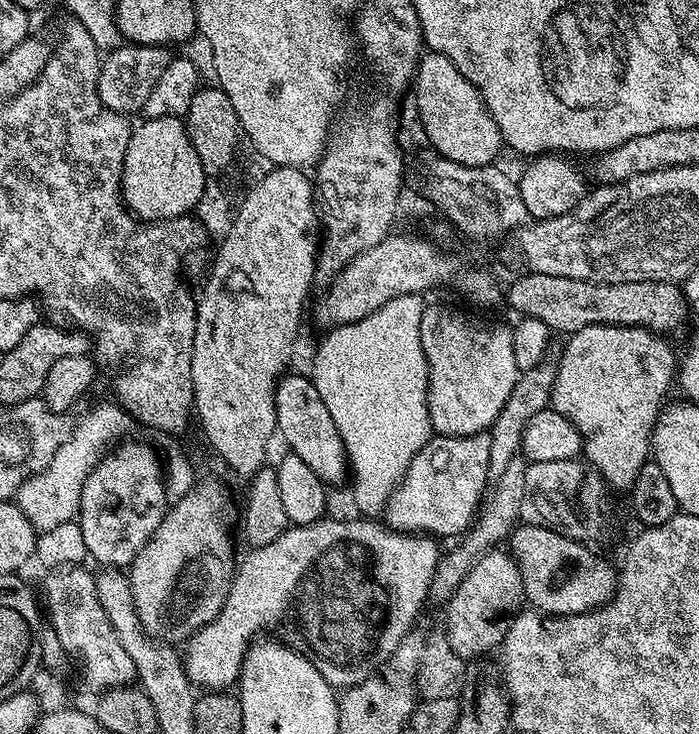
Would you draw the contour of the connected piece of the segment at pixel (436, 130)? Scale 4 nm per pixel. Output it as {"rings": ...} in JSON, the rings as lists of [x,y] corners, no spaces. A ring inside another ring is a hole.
{"rings":[[[431,50],[425,51],[420,57],[420,63],[416,66],[414,77],[414,89],[416,88],[416,112],[420,115],[420,124],[424,127],[424,132],[428,135],[428,140],[433,144],[435,151],[439,155],[445,156],[447,160],[458,162],[462,166],[486,166],[487,164],[496,164],[502,141],[498,122],[490,114],[490,110],[484,104],[480,97],[480,92],[475,84],[471,84],[468,79],[446,58],[441,52]]]}

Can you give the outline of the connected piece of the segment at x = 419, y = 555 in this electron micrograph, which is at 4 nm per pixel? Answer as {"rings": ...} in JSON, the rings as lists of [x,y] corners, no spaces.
{"rings":[[[376,518],[328,519],[289,526],[270,542],[270,546],[251,549],[247,553],[249,556],[237,563],[222,610],[183,645],[184,673],[193,685],[200,687],[201,684],[204,690],[231,689],[239,681],[244,656],[263,633],[260,631],[276,628],[279,624],[296,631],[297,638],[304,643],[303,651],[318,674],[337,689],[360,684],[388,663],[402,638],[413,631],[415,624],[412,623],[419,618],[424,599],[429,599],[442,548],[427,534],[395,532]]]}

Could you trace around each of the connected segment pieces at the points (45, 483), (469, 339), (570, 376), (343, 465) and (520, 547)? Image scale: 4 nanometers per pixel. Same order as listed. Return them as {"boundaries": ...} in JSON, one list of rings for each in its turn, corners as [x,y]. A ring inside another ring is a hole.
{"boundaries":[[[[108,400],[98,401],[88,412],[75,419],[68,440],[55,451],[50,466],[31,476],[16,493],[15,503],[26,514],[26,518],[30,519],[37,533],[54,530],[79,515],[82,486],[85,485],[86,478],[96,468],[97,462],[103,459],[109,444],[121,441],[124,438],[122,436],[132,428],[135,429],[133,417],[116,401]]],[[[429,303],[422,314],[420,337],[428,363],[428,413],[433,433],[441,436],[473,436],[479,432],[488,432],[502,406],[506,406],[506,398],[510,398],[510,390],[514,390],[514,382],[521,374],[514,362],[512,328],[496,320],[471,316],[448,304]]],[[[591,324],[571,333],[567,340],[568,345],[563,345],[560,353],[550,407],[579,430],[583,459],[600,472],[604,481],[613,489],[631,489],[638,478],[638,470],[649,463],[652,429],[665,407],[664,395],[671,384],[673,387],[678,356],[672,353],[663,335],[625,324]]],[[[285,375],[276,386],[276,431],[279,439],[288,443],[287,451],[293,456],[302,458],[314,474],[325,486],[345,483],[349,475],[348,455],[344,452],[342,434],[338,434],[338,426],[334,426],[334,418],[330,418],[330,410],[326,410],[326,402],[322,402],[322,394],[313,386],[307,375]]],[[[521,523],[510,533],[510,555],[521,572],[523,595],[533,609],[552,618],[592,612],[611,600],[616,592],[618,568],[603,560],[591,547],[542,526]]]]}

